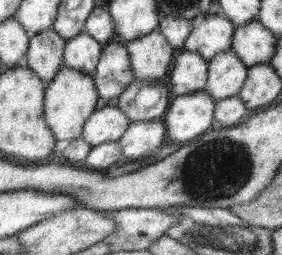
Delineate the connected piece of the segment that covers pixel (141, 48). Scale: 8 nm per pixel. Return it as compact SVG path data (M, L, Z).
M158 28L145 36L125 42L125 45L137 80L165 79L167 68L176 52Z

